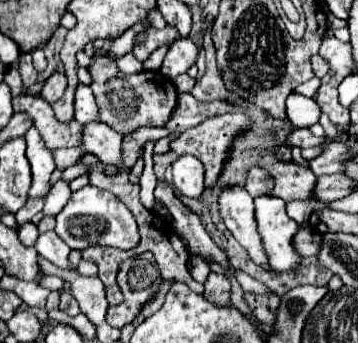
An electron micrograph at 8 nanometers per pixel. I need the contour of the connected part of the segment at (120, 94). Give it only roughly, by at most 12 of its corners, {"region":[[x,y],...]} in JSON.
{"region":[[99,57],[89,73],[101,121],[123,135],[165,125],[175,85],[125,75]]}

